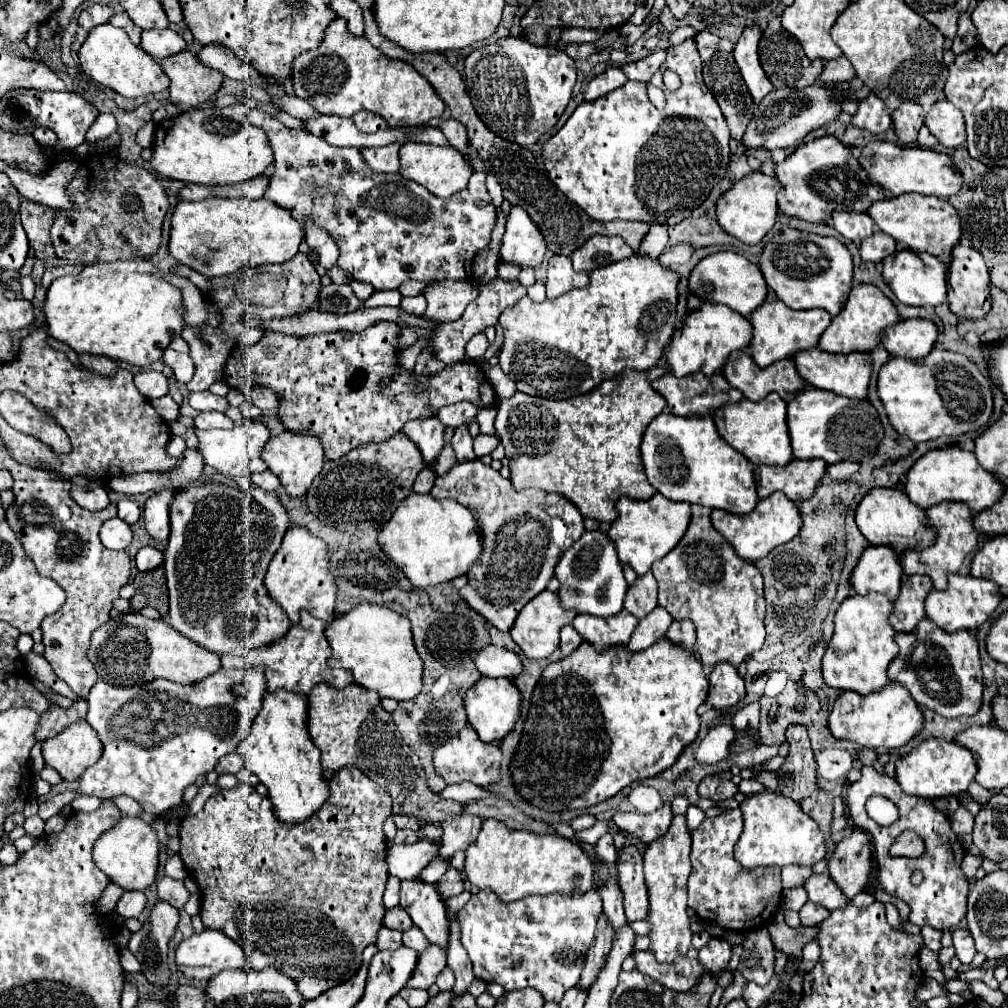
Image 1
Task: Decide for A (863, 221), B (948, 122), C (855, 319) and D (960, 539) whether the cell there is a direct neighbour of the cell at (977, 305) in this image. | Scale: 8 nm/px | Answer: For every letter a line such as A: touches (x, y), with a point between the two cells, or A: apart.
A: apart
B: apart
C: apart
D: apart

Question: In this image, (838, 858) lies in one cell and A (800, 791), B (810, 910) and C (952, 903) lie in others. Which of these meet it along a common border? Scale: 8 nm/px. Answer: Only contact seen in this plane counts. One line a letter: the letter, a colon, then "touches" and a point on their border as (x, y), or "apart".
A: apart
B: apart
C: touches (871, 847)

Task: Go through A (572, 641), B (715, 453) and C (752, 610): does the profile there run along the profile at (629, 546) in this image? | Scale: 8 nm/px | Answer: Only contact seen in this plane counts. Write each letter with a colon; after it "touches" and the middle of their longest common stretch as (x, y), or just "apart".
A: apart
B: touches (669, 498)
C: touches (679, 540)

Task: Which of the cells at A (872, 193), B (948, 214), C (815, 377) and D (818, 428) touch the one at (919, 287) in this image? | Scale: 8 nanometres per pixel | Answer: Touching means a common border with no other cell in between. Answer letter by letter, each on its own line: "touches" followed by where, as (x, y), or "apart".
A: apart
B: touches (908, 248)
C: apart
D: apart

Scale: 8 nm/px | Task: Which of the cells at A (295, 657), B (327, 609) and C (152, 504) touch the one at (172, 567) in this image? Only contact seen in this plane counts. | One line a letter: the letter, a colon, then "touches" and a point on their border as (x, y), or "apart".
A: touches (278, 639)
B: touches (276, 602)
C: touches (169, 516)

